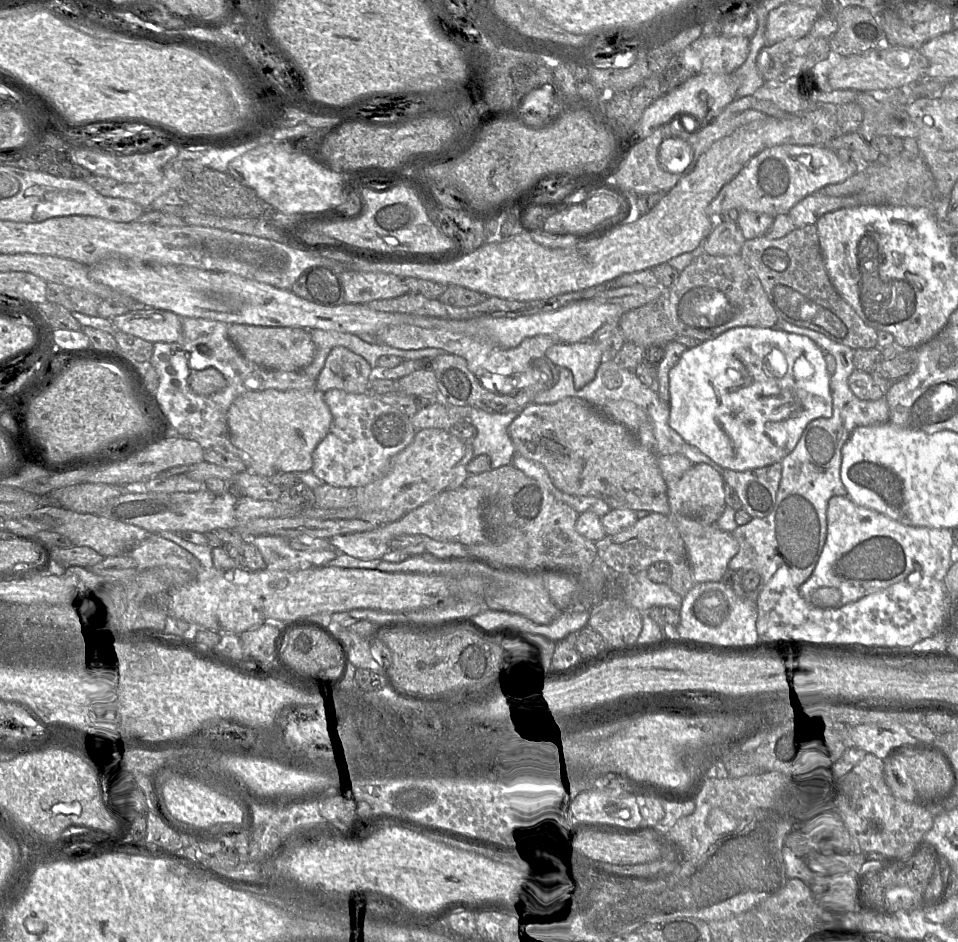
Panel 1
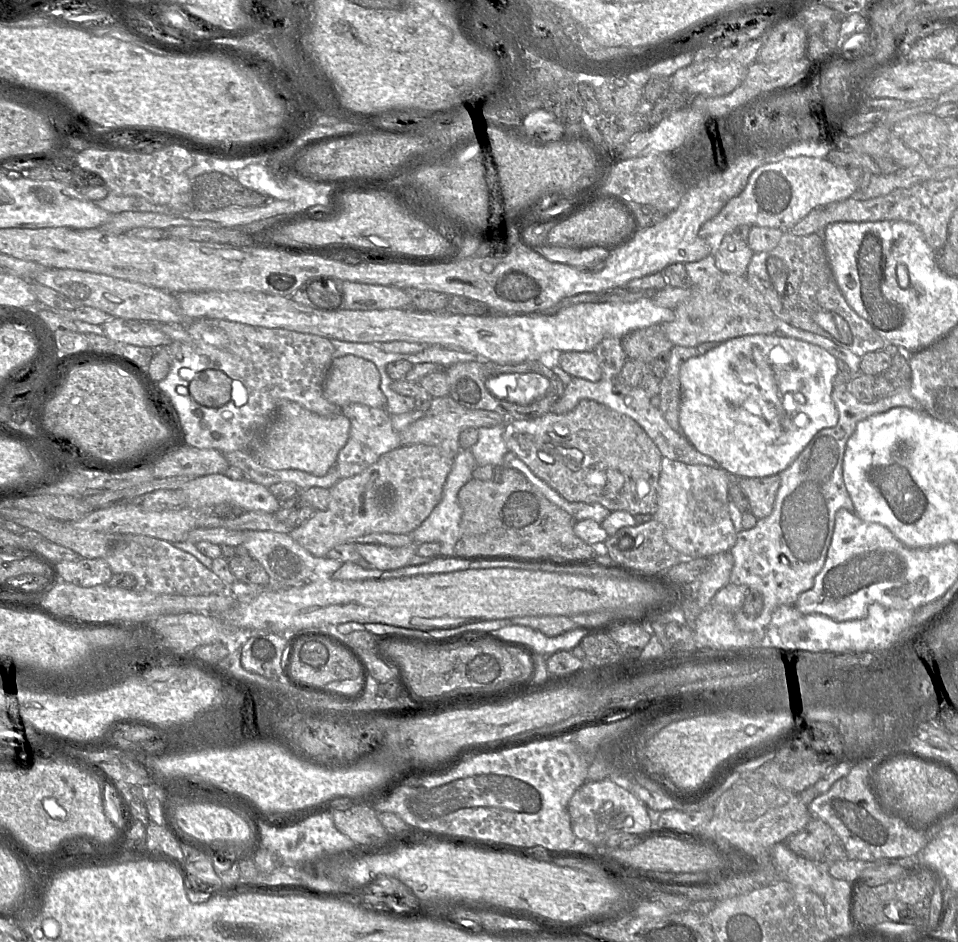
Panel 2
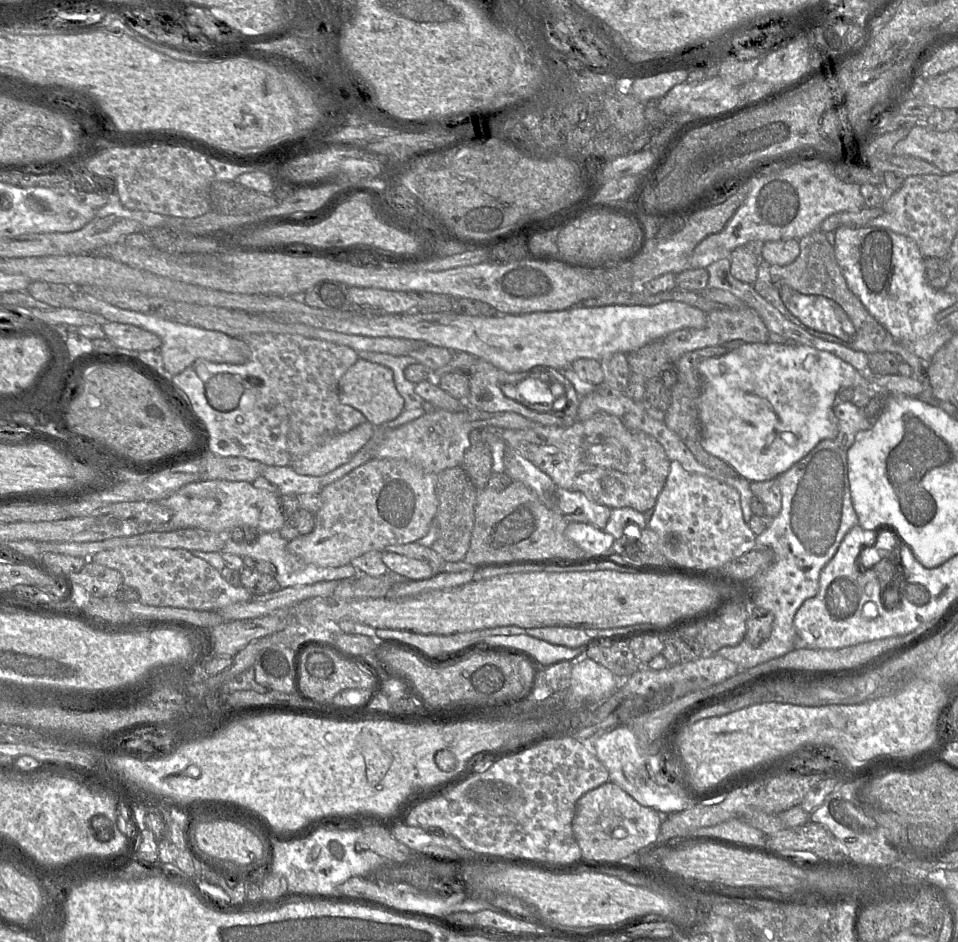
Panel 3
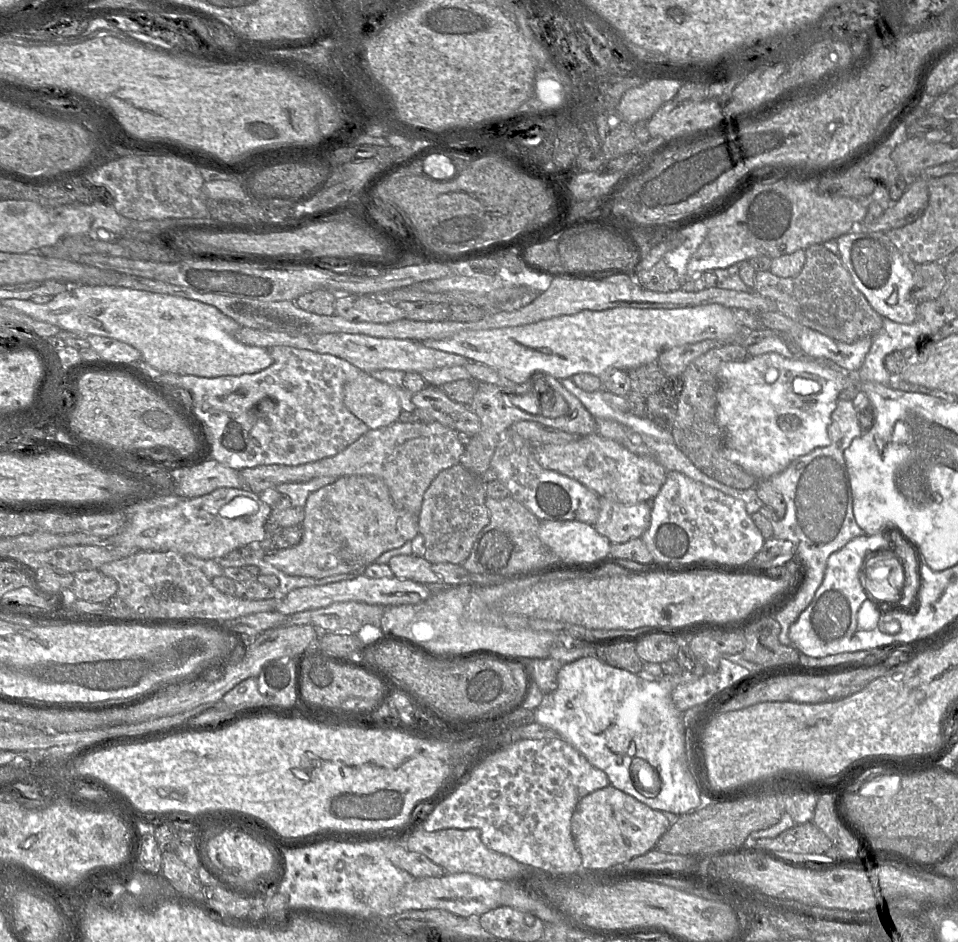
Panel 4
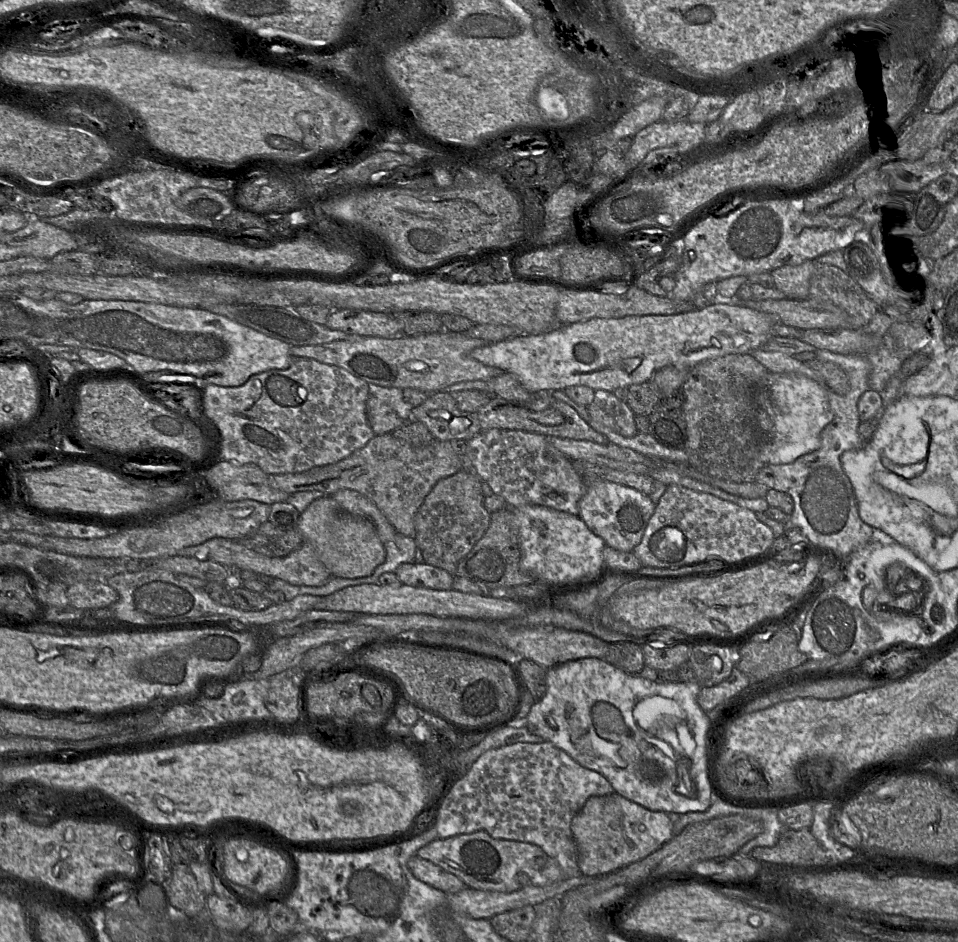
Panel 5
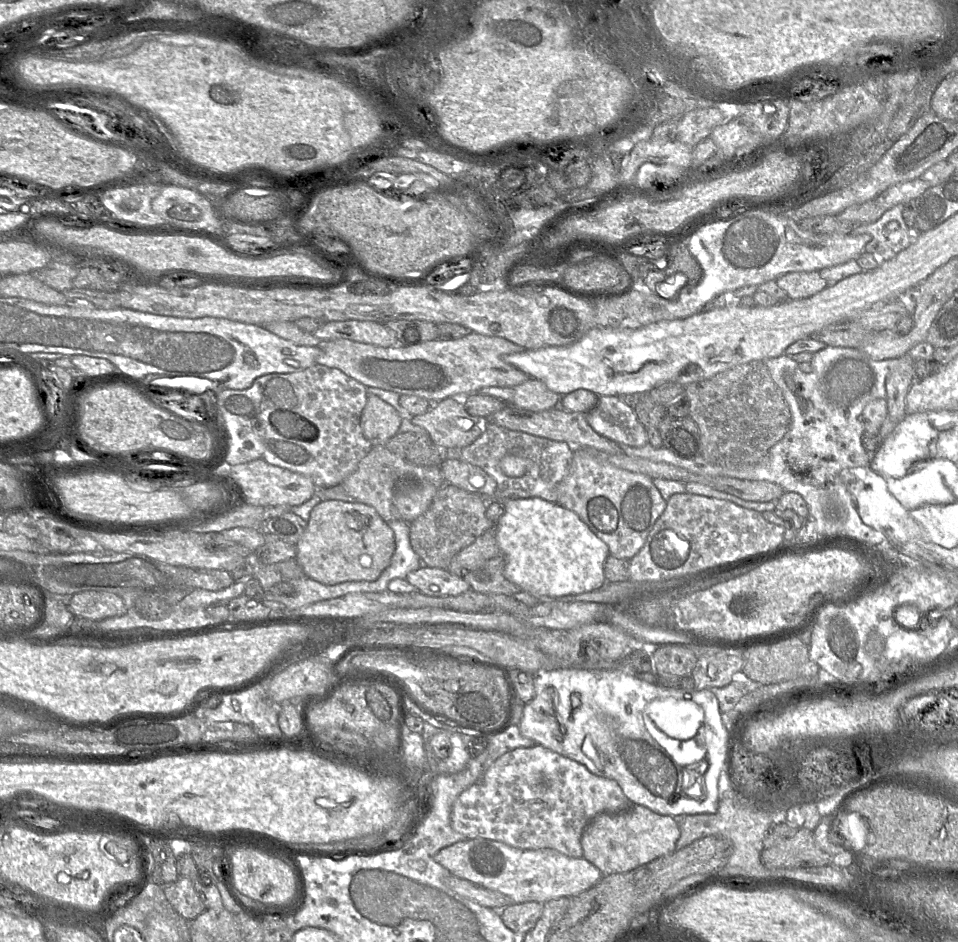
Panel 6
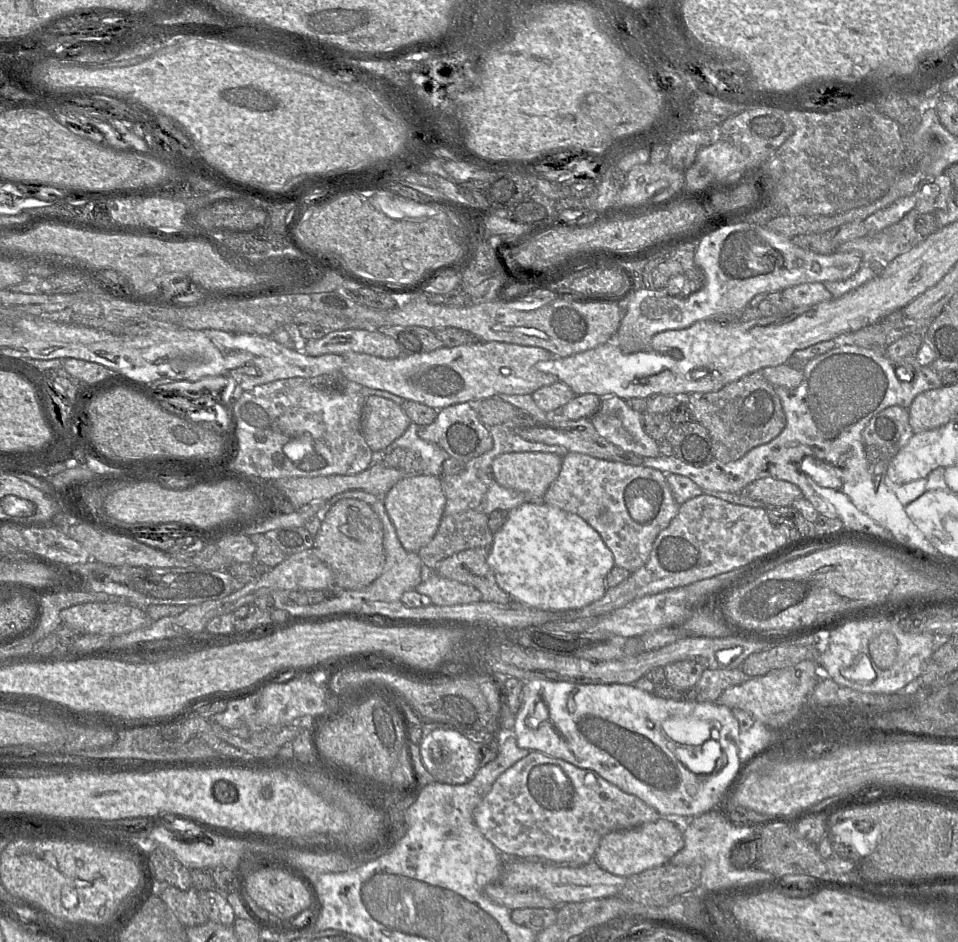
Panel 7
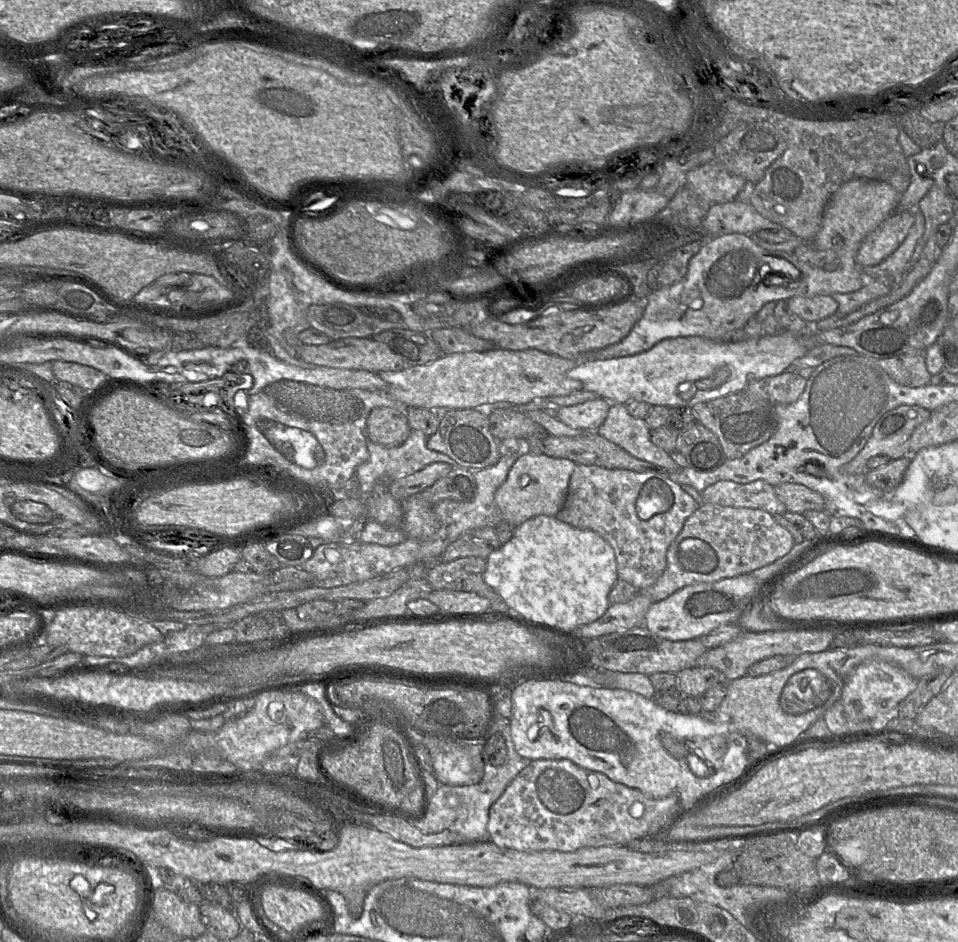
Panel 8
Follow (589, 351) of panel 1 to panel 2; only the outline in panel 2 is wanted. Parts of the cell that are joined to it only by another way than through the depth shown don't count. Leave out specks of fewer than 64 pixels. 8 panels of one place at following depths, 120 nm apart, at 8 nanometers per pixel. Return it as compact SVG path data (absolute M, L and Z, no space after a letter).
M566 351L559 353L559 367L571 377L598 382L602 378L602 369L593 352Z

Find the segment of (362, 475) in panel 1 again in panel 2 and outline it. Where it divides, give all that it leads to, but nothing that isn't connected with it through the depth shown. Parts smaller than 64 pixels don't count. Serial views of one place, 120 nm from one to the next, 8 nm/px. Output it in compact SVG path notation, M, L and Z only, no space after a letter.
M352 403L342 407L341 413L350 421L350 432L348 440L339 451L335 463L339 479L349 478L361 473L383 454L401 446L400 434L394 430L391 415L387 413L386 409Z

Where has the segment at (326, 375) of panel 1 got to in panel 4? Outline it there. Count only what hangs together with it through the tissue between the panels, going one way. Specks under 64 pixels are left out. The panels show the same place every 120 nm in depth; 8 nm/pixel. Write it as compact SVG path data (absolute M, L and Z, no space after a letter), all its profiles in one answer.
M365 372L344 385L343 401L369 430L395 423L402 411L399 398L391 386Z

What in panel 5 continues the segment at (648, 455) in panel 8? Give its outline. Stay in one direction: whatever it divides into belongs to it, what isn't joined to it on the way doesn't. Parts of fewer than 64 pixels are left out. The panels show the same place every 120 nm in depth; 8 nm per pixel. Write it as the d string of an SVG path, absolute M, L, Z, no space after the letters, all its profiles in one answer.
M596 390L594 399L587 408L593 421L624 437L633 437L638 433L635 414L625 401L617 398L612 392Z

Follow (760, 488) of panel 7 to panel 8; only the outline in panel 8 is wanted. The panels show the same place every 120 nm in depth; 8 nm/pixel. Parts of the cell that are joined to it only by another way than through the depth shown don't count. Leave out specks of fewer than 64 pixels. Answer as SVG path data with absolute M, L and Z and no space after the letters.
M782 483L774 488L777 497L786 506L787 511L803 515L810 510L824 510L824 498L801 484Z

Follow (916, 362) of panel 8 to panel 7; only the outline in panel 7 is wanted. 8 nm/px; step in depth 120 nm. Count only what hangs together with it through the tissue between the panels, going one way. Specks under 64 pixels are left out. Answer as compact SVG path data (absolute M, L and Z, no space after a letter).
M911 333L900 337L886 348L885 355L896 366L896 375L899 380L913 379L915 358L923 342L926 342L925 335L922 337Z

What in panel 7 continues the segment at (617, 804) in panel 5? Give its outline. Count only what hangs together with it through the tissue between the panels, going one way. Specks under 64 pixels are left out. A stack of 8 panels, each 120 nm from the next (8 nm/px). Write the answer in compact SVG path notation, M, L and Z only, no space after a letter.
M660 817L635 828L613 831L601 839L594 855L600 868L616 876L629 877L670 862L684 846L681 827L673 821Z

